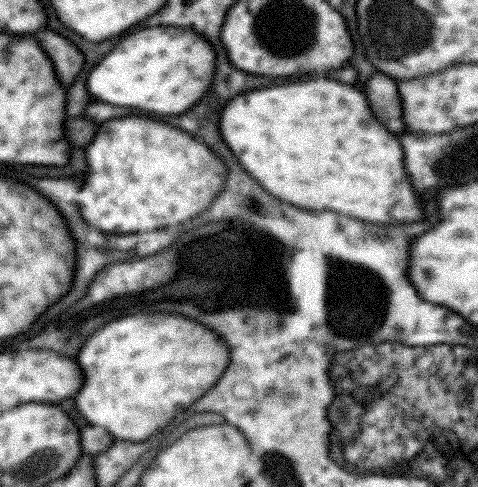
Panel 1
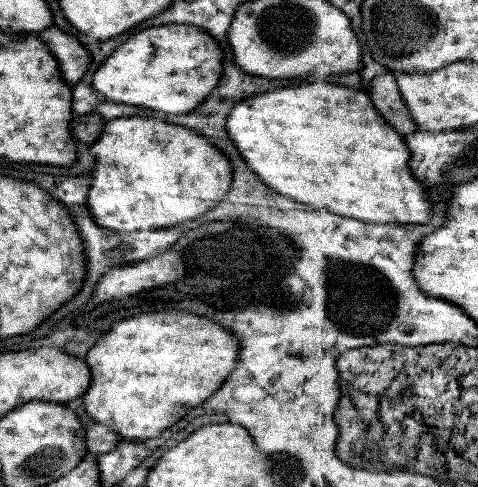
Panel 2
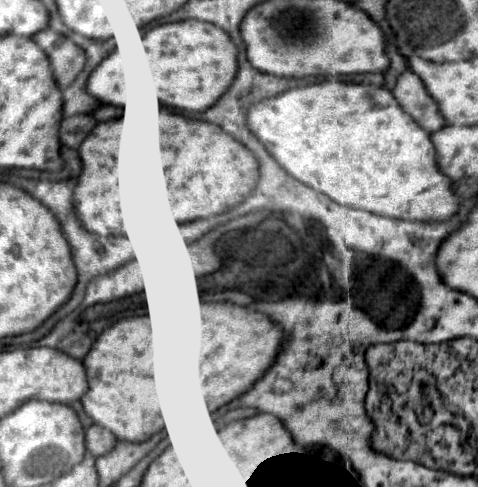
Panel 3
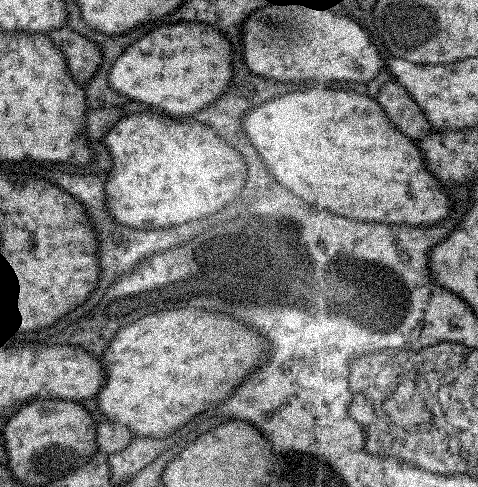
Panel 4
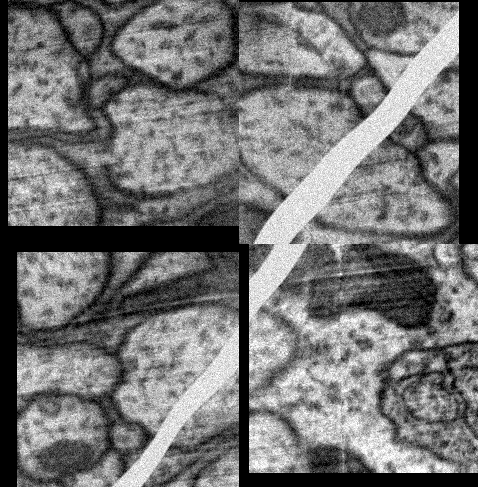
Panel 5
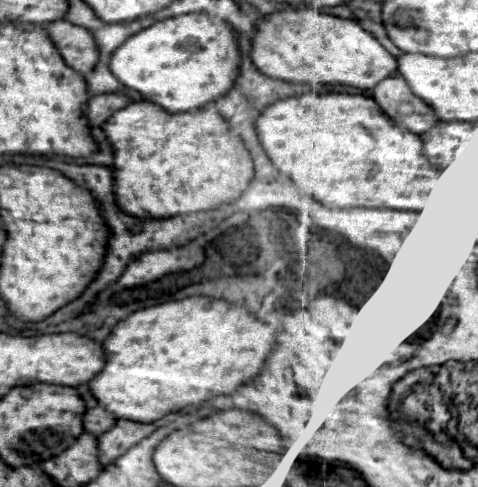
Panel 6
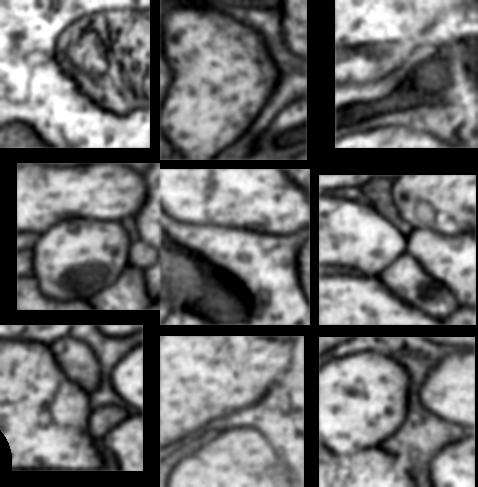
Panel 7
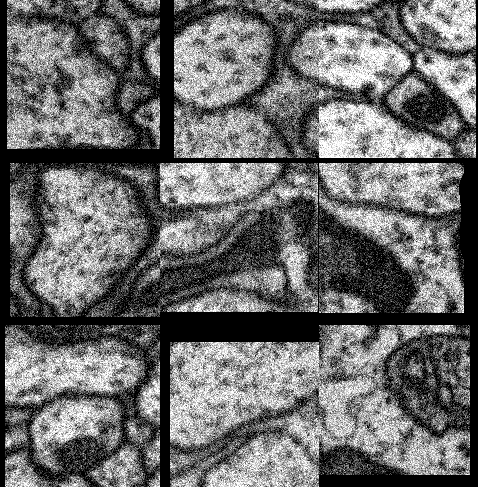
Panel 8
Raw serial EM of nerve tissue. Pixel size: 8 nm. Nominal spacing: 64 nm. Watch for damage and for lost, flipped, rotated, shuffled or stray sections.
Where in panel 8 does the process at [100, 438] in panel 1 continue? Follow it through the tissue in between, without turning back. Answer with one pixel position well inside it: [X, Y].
[137, 433]

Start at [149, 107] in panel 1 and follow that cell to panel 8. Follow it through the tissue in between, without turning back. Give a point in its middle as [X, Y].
[224, 57]

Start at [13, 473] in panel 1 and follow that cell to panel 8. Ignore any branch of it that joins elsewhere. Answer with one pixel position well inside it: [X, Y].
[72, 435]

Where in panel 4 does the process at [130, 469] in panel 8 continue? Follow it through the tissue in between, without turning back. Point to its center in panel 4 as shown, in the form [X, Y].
[90, 486]

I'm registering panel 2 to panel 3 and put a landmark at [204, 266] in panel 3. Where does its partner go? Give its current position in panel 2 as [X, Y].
[177, 273]

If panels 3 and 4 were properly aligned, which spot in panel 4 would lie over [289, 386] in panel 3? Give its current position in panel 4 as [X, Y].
[257, 394]

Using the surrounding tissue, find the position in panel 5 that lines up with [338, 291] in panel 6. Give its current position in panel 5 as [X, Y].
[381, 300]

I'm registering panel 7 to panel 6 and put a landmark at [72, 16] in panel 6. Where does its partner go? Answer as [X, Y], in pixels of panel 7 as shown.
[69, 333]

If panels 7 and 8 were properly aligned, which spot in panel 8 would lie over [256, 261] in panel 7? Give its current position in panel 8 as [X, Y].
[409, 242]

